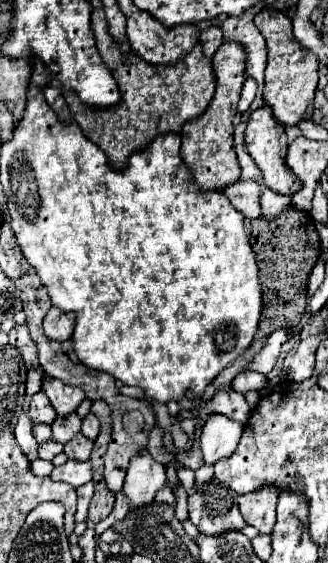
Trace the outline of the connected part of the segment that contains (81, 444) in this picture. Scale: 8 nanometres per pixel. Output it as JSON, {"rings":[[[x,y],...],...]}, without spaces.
{"rings":[[[78,434],[68,444],[64,444],[64,454],[78,462],[86,462],[90,458],[90,450],[92,450],[92,440],[88,440],[82,434]]]}

